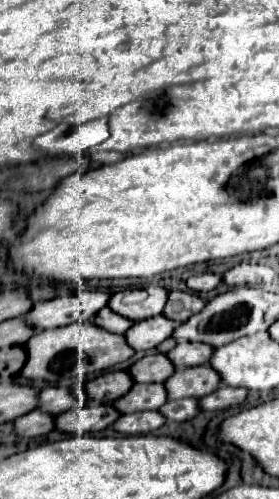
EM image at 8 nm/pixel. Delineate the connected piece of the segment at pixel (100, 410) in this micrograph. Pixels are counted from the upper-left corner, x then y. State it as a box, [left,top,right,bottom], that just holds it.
[57,403,121,435]

